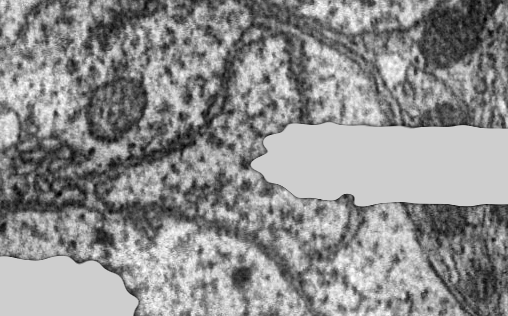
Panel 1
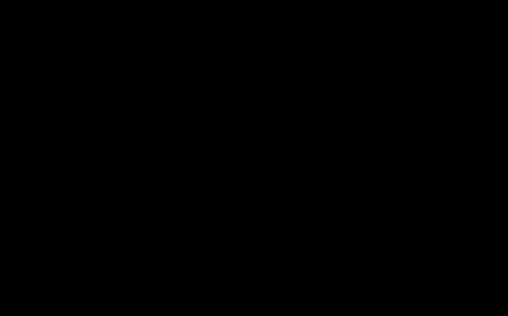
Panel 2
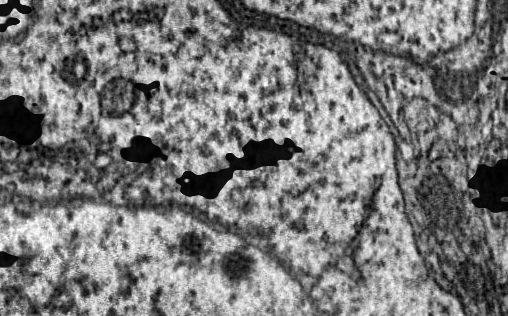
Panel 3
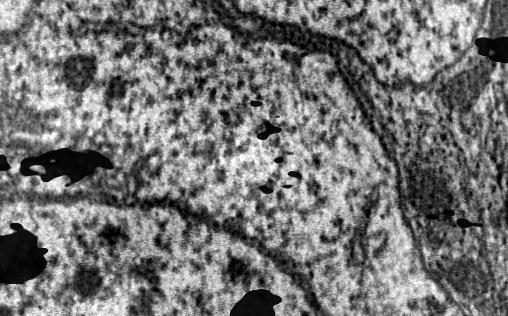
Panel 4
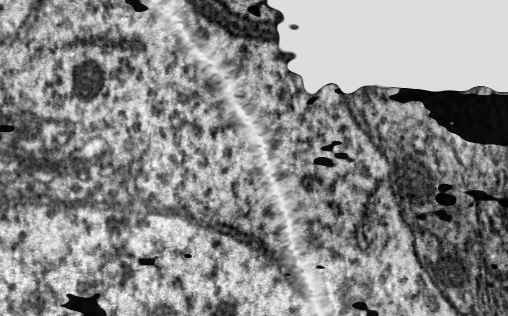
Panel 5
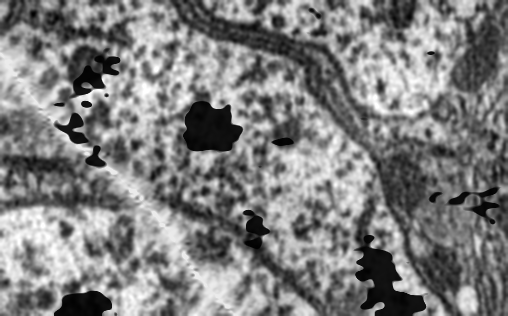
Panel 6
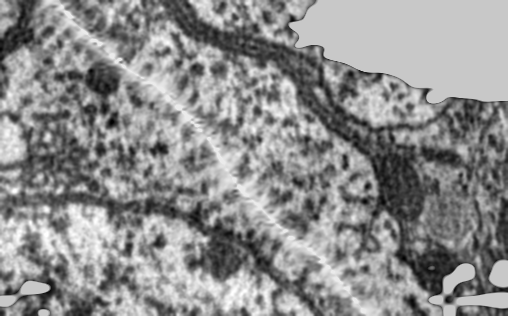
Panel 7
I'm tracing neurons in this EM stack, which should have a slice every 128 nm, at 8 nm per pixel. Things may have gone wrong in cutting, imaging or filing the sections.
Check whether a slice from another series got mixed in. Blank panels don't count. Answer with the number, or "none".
none

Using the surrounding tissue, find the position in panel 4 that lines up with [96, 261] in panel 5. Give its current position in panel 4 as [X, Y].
[92, 254]

